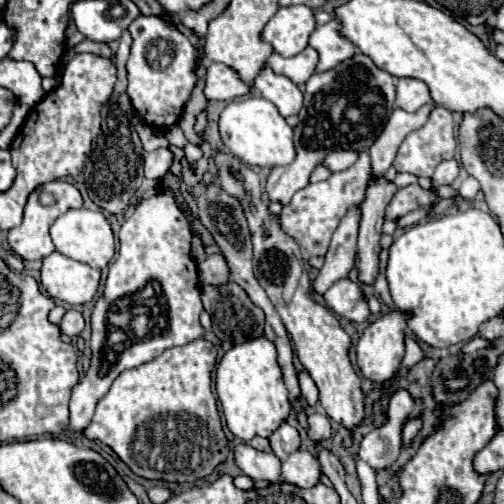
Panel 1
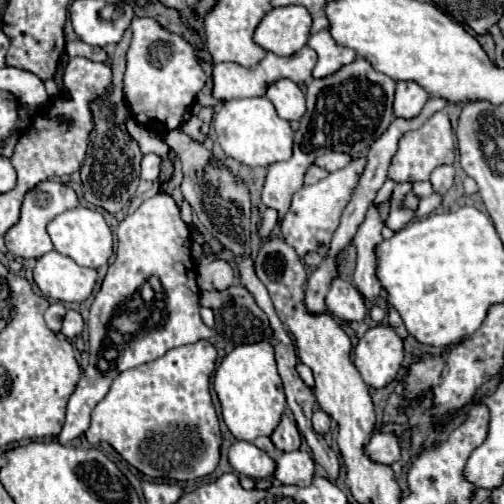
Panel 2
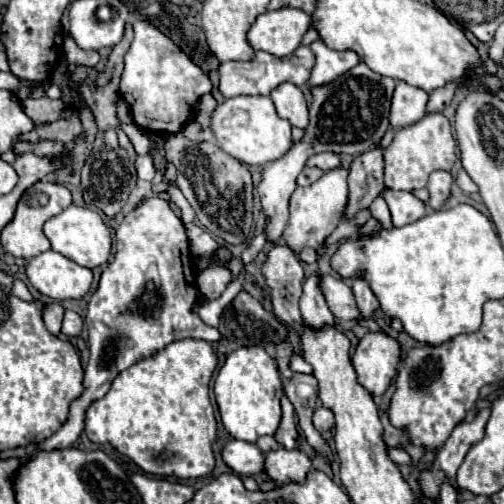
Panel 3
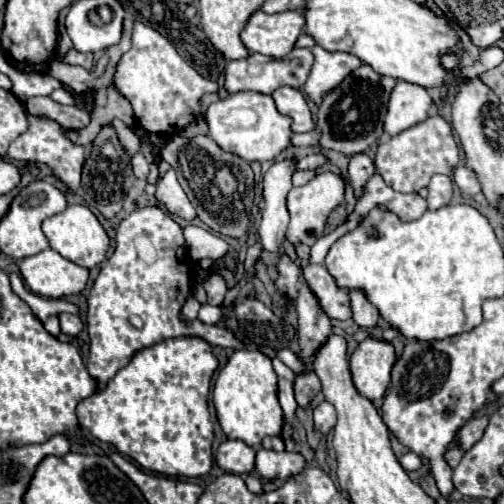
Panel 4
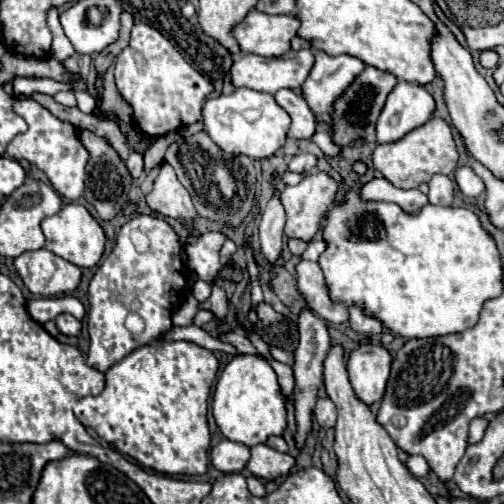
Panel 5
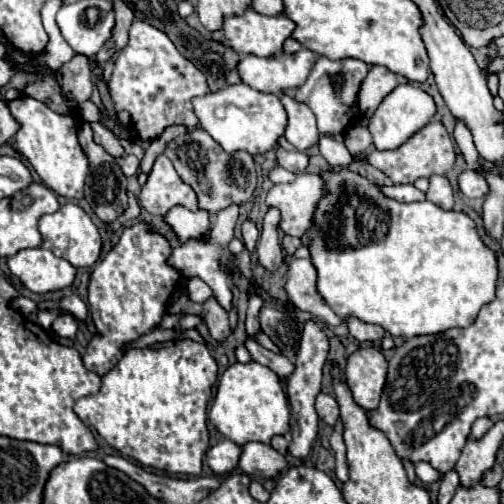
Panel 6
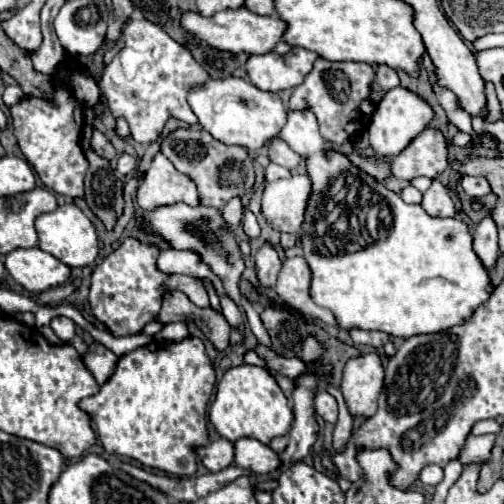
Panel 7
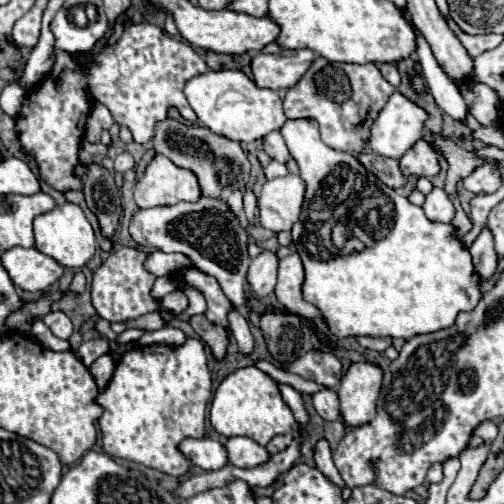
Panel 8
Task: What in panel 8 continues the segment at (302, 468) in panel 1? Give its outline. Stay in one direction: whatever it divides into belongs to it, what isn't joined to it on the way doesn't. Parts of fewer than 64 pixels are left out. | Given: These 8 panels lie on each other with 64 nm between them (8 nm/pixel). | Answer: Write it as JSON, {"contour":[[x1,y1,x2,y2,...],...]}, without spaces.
{"contour":[[244,436,228,438,224,440,224,446,228,450,228,462,238,468,254,468,270,460,268,450,256,444,252,438,244,438]]}

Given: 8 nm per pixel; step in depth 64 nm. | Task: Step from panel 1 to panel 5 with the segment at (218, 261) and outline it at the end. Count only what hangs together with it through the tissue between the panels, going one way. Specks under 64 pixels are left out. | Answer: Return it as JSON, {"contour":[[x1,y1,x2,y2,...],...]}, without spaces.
{"contour":[[212,284,212,294,204,304,200,304,200,308,212,310,216,318,224,318,228,312,228,298,226,298,224,288,220,284]]}

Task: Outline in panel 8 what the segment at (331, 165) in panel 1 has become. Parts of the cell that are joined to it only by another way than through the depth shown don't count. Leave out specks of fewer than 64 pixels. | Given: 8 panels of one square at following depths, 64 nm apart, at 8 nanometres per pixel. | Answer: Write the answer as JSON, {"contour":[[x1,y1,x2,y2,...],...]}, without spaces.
{"contour":[[272,132,272,134,268,134,268,136,264,138,264,152,266,152,272,160,286,164,286,162,292,160,292,156,290,156,290,152,288,152,288,146,286,146,284,138,278,136,278,134,280,134,280,132]]}

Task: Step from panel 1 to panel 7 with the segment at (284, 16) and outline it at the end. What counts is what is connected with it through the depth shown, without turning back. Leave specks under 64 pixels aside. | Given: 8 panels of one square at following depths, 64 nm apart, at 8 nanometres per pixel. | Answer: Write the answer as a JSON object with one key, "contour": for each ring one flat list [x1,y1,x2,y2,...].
{"contour":[[246,8,238,10,224,10,214,14,212,18,204,18,194,12,186,12,182,16,182,26,206,42,212,48,228,50,228,52,246,52,246,54,268,54,274,50,274,46,282,40,284,32,288,30,288,24,280,20,280,16,256,16,254,12,248,12]]}

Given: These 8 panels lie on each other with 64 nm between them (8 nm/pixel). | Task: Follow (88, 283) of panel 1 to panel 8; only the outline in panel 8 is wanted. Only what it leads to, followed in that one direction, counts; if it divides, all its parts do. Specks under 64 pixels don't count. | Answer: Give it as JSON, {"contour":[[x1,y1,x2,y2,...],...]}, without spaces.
{"contour":[[10,248,2,254,2,264,12,282,28,292,40,292,64,276,64,266,36,248]]}

